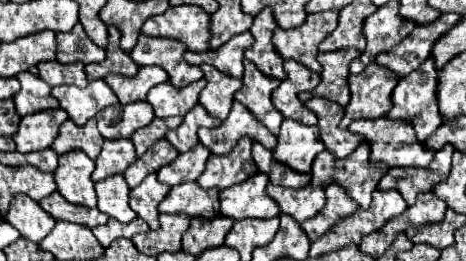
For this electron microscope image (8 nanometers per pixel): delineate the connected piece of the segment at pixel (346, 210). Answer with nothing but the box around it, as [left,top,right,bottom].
[301,186,357,242]

